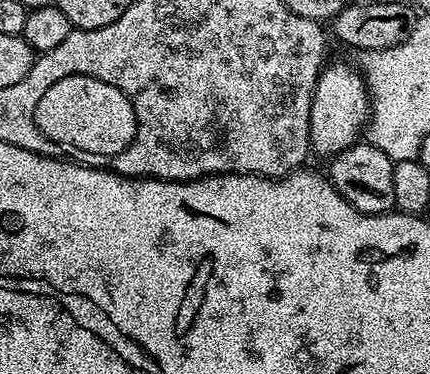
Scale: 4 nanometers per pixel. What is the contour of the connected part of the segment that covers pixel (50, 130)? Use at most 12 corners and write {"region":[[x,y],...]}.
{"region":[[80,74],[34,109],[40,135],[105,158],[136,135],[129,98]]}

